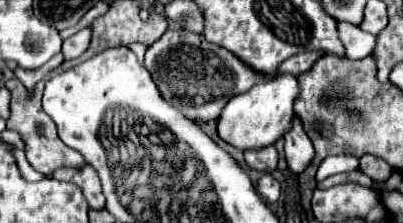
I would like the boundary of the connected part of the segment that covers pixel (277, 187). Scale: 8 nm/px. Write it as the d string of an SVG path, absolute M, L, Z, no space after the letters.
M263 174L257 182L257 192L269 202L277 202L281 196L281 184L271 174Z

